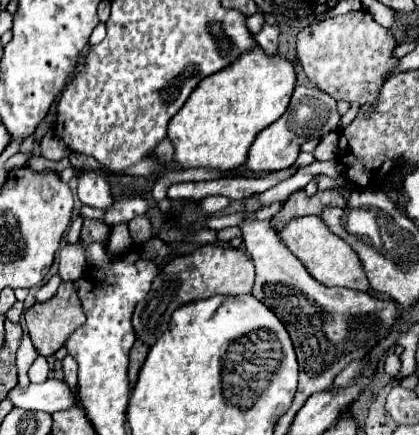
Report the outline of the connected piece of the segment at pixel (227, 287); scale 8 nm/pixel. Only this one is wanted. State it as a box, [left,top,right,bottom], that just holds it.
[132,243,254,347]

